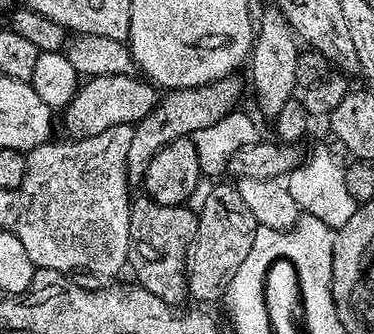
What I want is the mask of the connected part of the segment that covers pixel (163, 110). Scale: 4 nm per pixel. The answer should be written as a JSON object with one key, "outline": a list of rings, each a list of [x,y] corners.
{"outline":[[[237,74],[226,75],[223,79],[217,79],[215,83],[209,83],[203,87],[189,87],[163,94],[152,113],[148,113],[148,117],[133,124],[134,132],[128,148],[128,165],[126,166],[126,177],[131,184],[141,184],[152,157],[160,153],[164,145],[177,139],[190,137],[198,129],[215,125],[224,116],[233,112],[239,106],[238,98],[242,95],[242,83],[238,78]]]}

